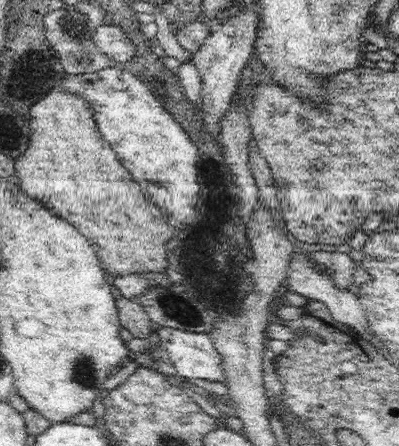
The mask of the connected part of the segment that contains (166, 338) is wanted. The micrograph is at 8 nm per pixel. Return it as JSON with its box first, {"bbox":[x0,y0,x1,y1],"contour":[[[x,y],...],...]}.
{"bbox":[157,328,227,385],"contour":[[[160,328],[157,333],[160,346],[174,364],[177,375],[227,385],[222,352],[216,349],[210,334],[184,333],[172,328]]]}

